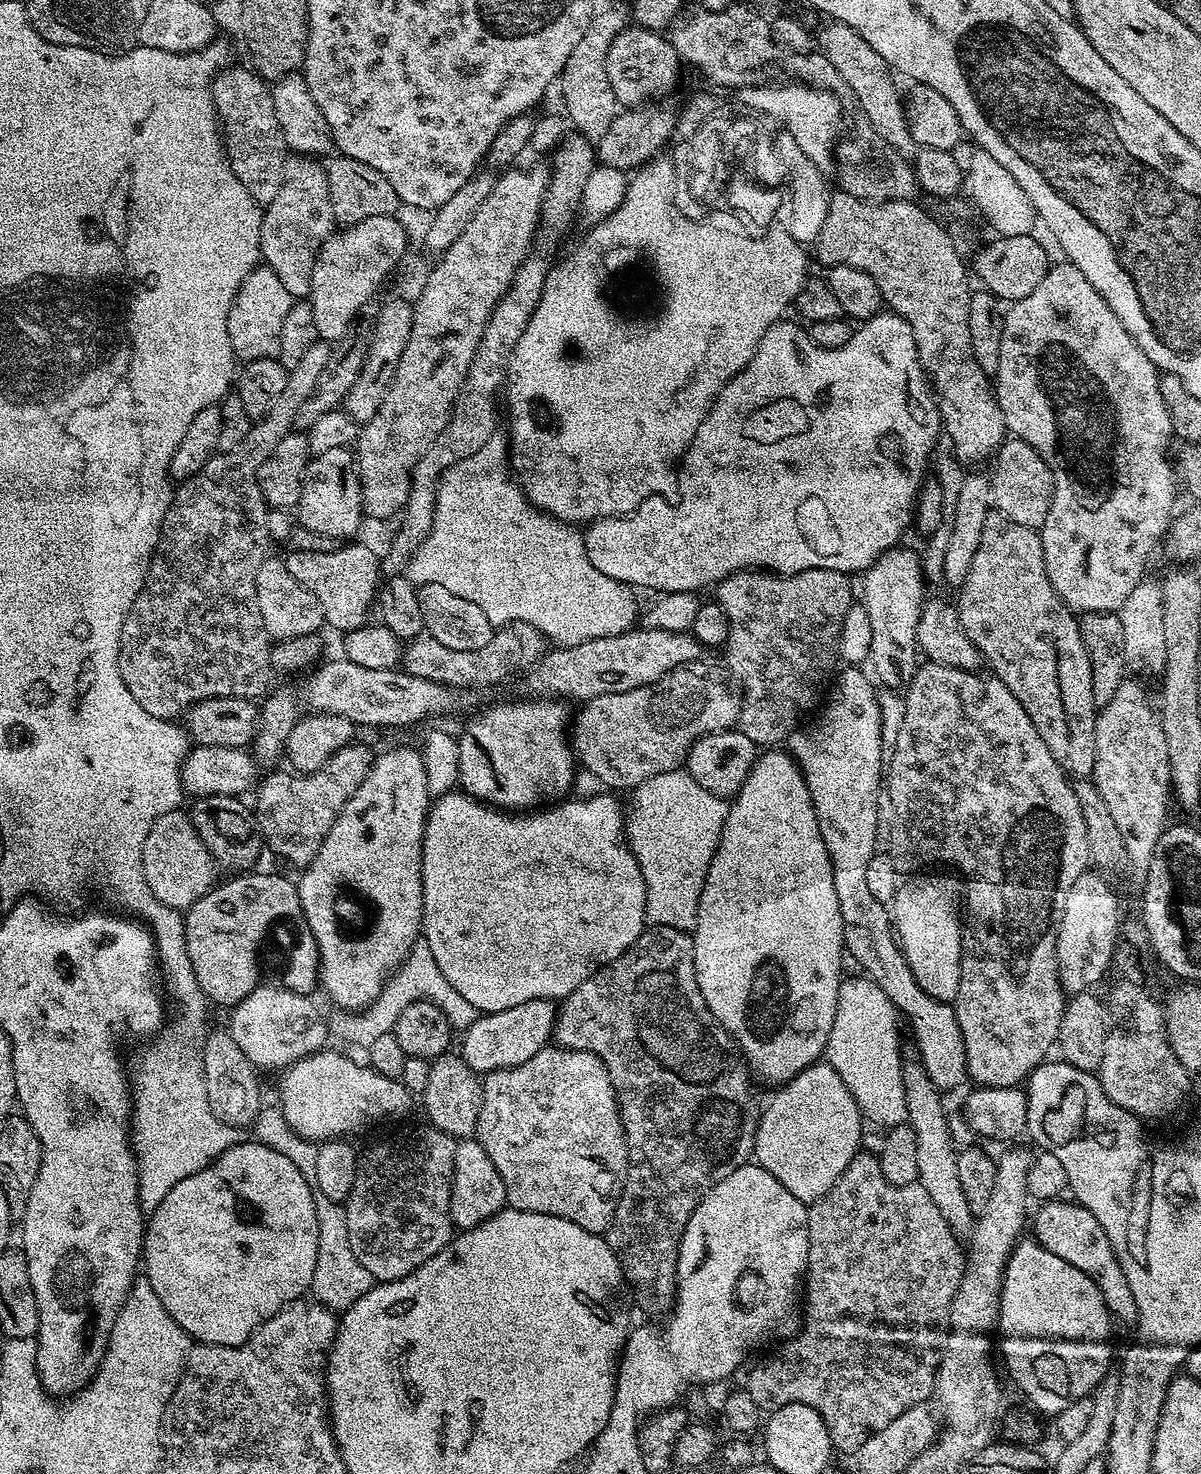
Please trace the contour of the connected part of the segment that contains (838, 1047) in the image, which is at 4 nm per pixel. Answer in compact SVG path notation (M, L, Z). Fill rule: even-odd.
M844 978L840 981L840 989L838 990L838 1006L834 1010L834 1026L830 1026L830 1038L828 1039L828 1047L826 1049L826 1063L831 1066L838 1078L842 1078L842 1082L846 1082L846 1090L850 1090L850 1094L854 1098L854 1102L858 1106L861 1117L865 1121L868 1120L872 1124L877 1124L880 1130L887 1130L905 1123L908 1119L908 1111L906 1110L906 1090L904 1089L904 1060L900 1056L900 1024L901 1017L898 1015L895 1006L890 1002L890 998L886 998L886 994L882 994L882 990L867 978Z

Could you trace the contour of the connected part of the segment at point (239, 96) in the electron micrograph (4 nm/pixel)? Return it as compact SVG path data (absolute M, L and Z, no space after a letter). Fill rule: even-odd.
M232 67L217 73L212 82L212 101L222 129L224 150L238 182L246 186L257 204L266 206L274 198L274 194L278 194L290 149L284 144L282 126L278 126L278 118L274 115L269 85L247 67Z

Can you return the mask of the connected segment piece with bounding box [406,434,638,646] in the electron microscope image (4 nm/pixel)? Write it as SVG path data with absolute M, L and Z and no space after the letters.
M504 434L491 436L480 450L470 454L470 458L462 458L462 462L450 466L450 470L446 470L440 477L440 485L436 487L434 522L430 526L430 534L426 534L426 538L418 546L416 553L408 560L406 575L411 584L446 586L446 590L450 590L450 594L458 594L458 598L466 598L466 602L474 602L474 606L478 606L478 610L482 610L482 614L486 614L486 618L490 618L493 626L512 624L516 620L530 622L530 626L534 626L534 630L538 630L544 635L545 641L552 643L553 640L552 644L556 646L567 646L589 642L591 639L620 635L632 630L638 620L638 612L636 614L637 593L629 585L618 582L614 578L606 578L606 574L602 574L602 570L594 570L594 566L590 566L590 562L586 558L583 535L575 527L555 520L547 512L541 512L539 508L535 508L529 502L527 496L524 495L524 489L514 479L514 473L510 467L510 445L507 435Z

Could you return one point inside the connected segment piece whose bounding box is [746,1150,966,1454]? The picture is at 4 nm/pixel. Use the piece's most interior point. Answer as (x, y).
(883, 1265)

